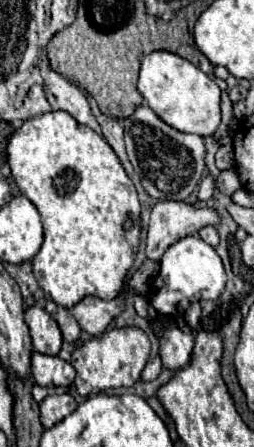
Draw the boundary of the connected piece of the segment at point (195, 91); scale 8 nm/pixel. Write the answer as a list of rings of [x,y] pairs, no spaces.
[[[151,52],[141,62],[137,90],[141,92],[145,104],[169,126],[185,134],[197,136],[213,136],[221,124],[219,110],[219,86],[203,74],[197,66],[187,62],[185,58],[171,52]]]

